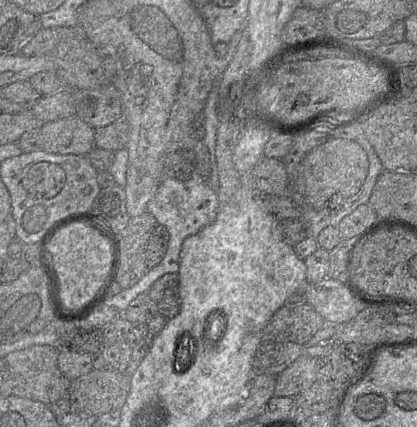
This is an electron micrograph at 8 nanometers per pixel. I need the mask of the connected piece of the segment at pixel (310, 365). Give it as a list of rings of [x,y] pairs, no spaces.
[[[301,355],[276,376],[275,396],[296,397],[318,379],[318,359]]]

